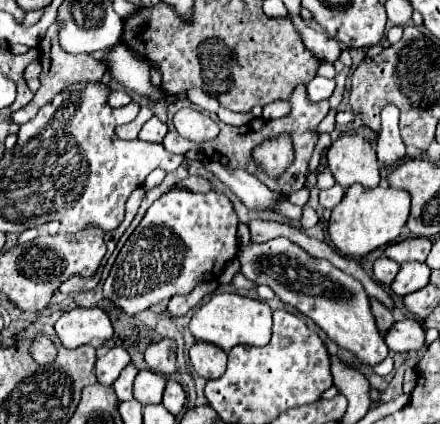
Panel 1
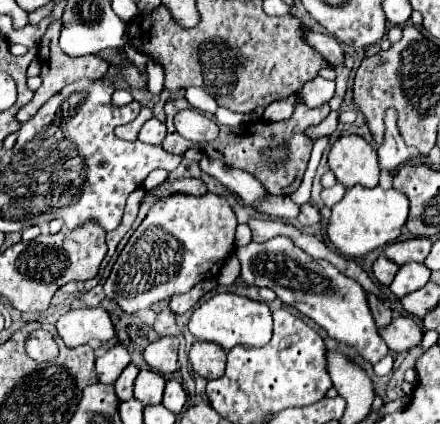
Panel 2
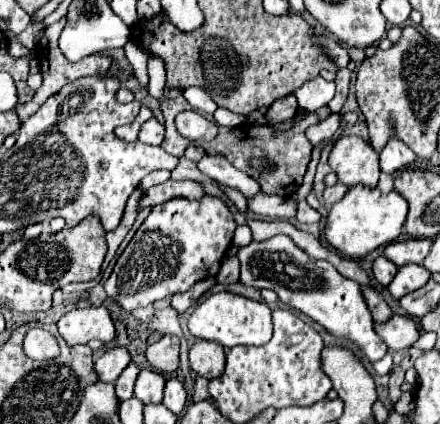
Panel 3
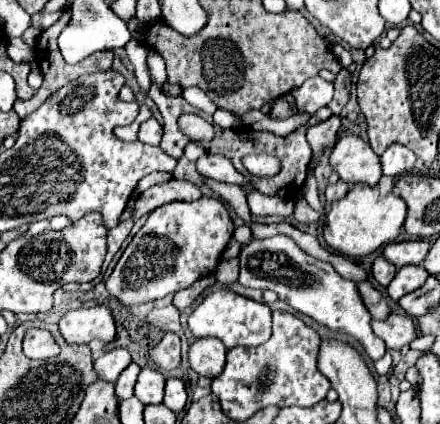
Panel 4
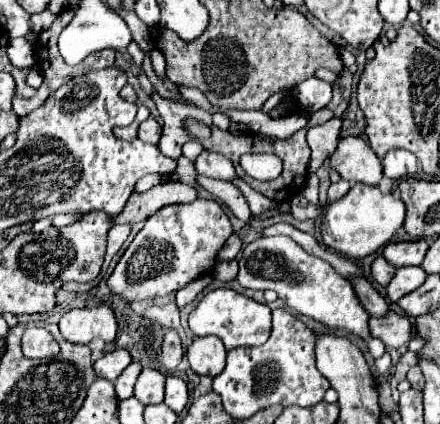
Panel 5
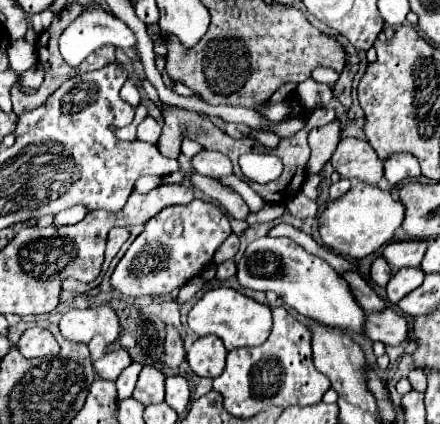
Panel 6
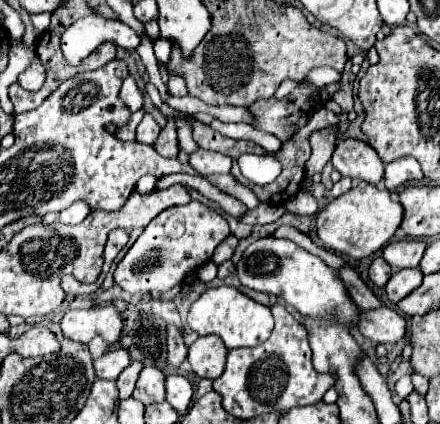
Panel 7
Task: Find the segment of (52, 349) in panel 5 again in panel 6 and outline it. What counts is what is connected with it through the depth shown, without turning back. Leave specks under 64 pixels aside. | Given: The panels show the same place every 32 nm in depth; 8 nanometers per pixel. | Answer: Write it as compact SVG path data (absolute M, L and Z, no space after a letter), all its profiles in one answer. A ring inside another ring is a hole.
M32 326L24 332L24 336L18 342L20 352L26 358L44 358L44 356L56 356L56 352L60 352L58 342L54 340L54 336L40 326Z

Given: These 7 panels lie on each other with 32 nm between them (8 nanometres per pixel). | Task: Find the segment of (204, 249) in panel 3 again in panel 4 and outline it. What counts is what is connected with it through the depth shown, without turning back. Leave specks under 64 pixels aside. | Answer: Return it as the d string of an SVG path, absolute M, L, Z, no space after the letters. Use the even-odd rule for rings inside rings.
M204 196L194 202L164 204L162 208L152 210L146 224L134 234L106 280L106 290L126 308L176 294L196 280L216 274L216 266L232 234L234 222L226 206L216 198Z

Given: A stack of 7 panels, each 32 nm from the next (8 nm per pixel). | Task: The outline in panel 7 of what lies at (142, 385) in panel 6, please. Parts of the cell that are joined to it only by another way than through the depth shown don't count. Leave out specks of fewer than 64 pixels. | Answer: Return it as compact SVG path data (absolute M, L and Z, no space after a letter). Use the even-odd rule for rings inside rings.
M144 366L132 398L140 400L146 406L162 402L164 400L164 374L154 366Z

